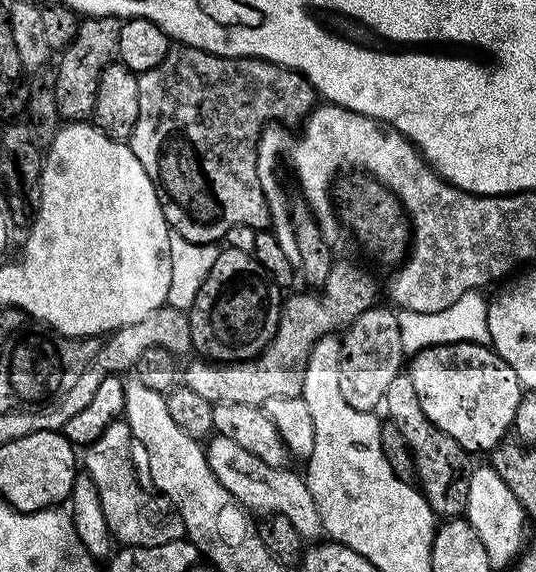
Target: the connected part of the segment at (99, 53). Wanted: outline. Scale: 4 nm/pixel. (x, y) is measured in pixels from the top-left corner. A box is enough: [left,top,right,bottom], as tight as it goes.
[55,16,121,122]

